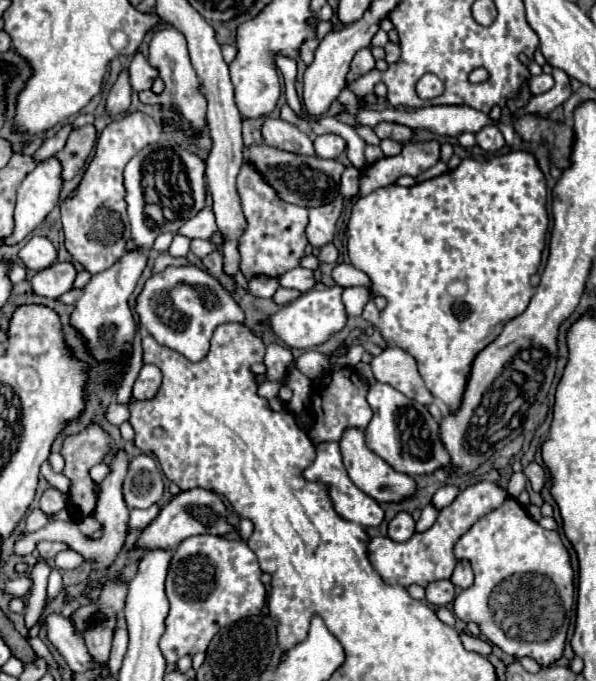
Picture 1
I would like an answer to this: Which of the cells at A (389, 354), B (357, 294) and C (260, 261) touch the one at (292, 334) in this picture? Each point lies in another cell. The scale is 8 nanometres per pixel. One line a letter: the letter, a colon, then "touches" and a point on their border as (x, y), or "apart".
A: apart
B: touches (343, 303)
C: apart

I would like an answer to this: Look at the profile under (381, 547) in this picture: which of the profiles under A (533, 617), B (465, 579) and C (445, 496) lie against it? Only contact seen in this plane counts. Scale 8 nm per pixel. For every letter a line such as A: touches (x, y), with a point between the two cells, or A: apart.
A: touches (474, 523)
B: touches (453, 569)
C: touches (452, 501)

